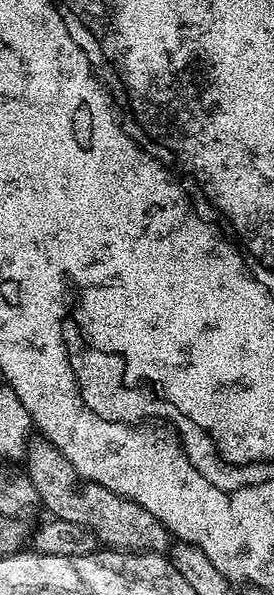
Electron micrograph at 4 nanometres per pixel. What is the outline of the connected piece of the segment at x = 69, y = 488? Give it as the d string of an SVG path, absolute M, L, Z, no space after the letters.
M44 439L30 440L23 465L29 468L29 482L35 491L39 491L42 506L46 510L49 508L53 512L50 514L58 521L79 523L84 529L91 530L102 546L123 549L127 553L165 551L170 548L171 534L167 526L155 519L151 511L94 481L84 481L51 442Z

